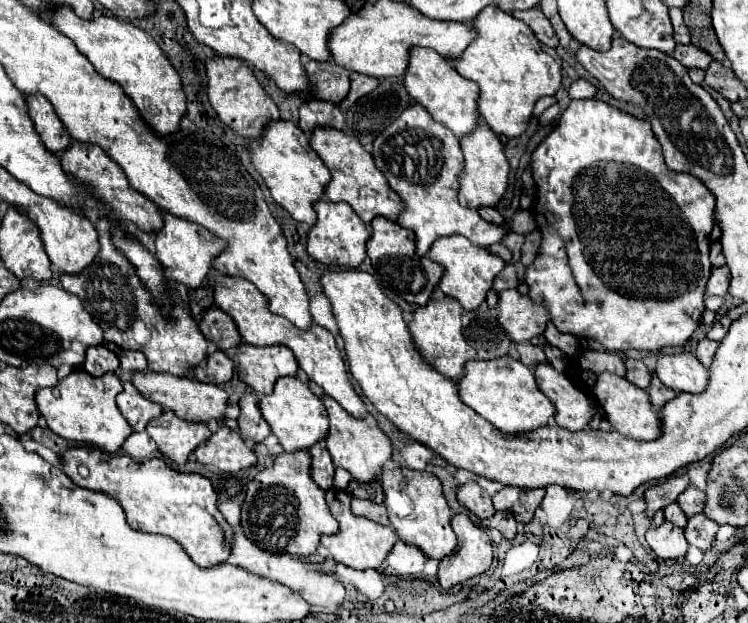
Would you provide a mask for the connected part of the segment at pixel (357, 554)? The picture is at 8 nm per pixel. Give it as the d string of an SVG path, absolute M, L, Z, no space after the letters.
M337 488L327 490L327 504L331 508L333 518L337 518L337 522L339 522L339 534L323 536L321 544L331 552L333 560L339 564L345 564L345 566L355 568L355 570L369 570L369 568L381 570L387 554L391 552L391 548L397 542L397 534L393 532L391 526L381 526L373 520L351 514L349 500L351 500L351 496L343 490L337 490Z

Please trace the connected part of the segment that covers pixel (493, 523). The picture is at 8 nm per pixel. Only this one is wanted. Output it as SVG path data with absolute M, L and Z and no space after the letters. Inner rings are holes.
M497 512L493 518L483 520L481 526L483 526L483 528L495 528L495 530L499 530L507 540L513 540L515 534L517 534L517 522L515 522L515 518L513 518L511 514L507 514L507 512Z

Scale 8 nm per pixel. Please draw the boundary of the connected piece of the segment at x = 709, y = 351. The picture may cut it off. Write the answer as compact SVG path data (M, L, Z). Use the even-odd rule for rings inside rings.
M703 338L701 342L699 342L699 346L697 346L697 358L699 358L699 362L705 366L705 368L709 368L711 366L711 362L713 362L713 356L715 356L715 350L719 348L719 342L715 342L715 340L709 340L709 338Z

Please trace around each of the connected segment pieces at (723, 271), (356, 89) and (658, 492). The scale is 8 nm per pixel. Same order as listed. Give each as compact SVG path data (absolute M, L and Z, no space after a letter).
M717 266L711 270L711 278L707 282L707 294L715 294L715 296L725 296L729 290L729 270L727 266Z
M353 72L353 74L351 74L351 90L349 90L347 98L341 102L341 110L351 108L361 96L373 92L377 86L379 86L379 78L371 78L371 76Z
M685 474L667 478L665 482L651 486L651 488L645 492L645 502L647 502L647 512L645 512L645 514L647 514L649 518L653 518L655 512L659 512L659 510L663 510L665 506L673 504L687 486L689 486L689 478L687 478Z

